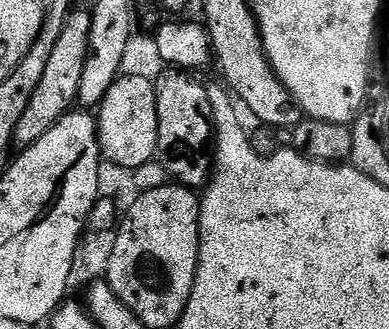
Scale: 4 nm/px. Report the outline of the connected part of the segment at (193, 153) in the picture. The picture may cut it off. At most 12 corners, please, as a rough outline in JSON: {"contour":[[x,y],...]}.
{"contour":[[174,68],[157,79],[156,158],[177,185],[214,168],[206,86]]}

